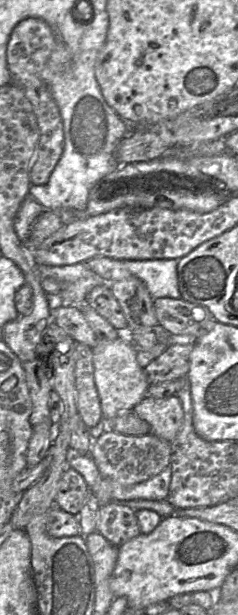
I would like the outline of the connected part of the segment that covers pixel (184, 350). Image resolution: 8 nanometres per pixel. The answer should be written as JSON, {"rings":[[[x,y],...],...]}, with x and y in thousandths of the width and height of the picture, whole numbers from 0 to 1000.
{"rings":[[[811,556],[710,559],[672,579],[605,598],[626,626],[777,615],[794,602],[807,567]]]}

